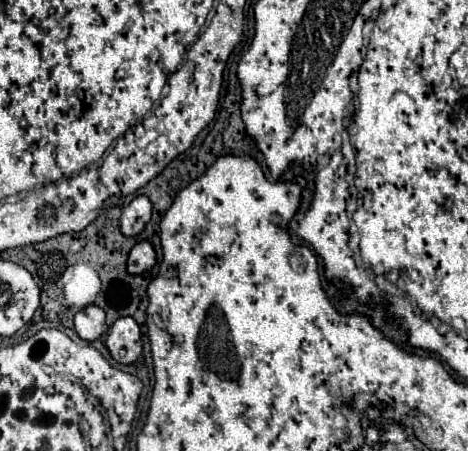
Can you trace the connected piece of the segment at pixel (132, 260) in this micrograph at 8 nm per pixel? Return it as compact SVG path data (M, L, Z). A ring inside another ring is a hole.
M148 241L136 243L128 255L128 273L138 275L148 271L156 263L156 253Z

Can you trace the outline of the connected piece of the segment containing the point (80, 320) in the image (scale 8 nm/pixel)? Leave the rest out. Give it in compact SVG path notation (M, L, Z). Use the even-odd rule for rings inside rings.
M84 307L74 315L74 327L80 339L96 341L106 329L106 315L100 307Z

